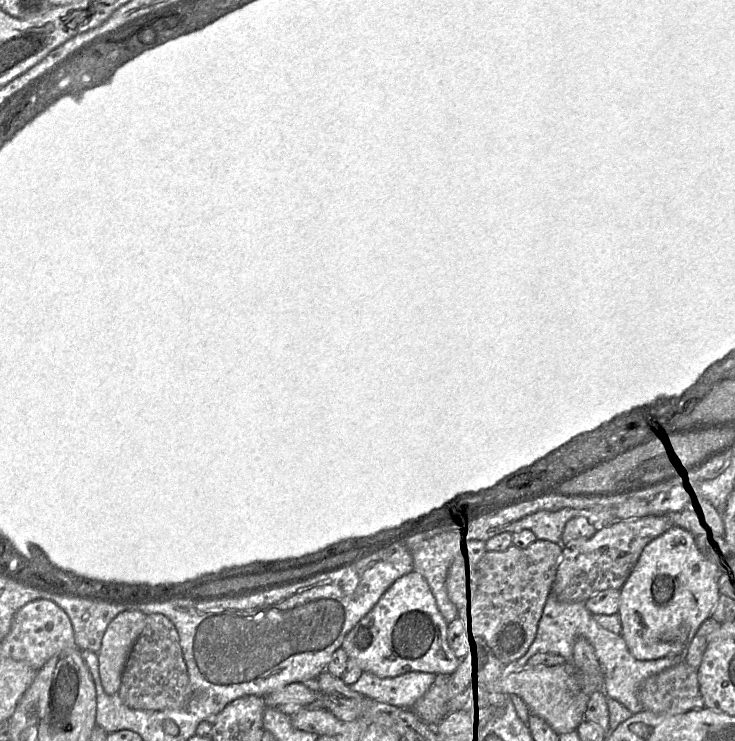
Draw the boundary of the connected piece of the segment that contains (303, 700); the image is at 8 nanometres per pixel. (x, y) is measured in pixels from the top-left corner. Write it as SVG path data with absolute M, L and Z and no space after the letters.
M292 683L282 689L264 696L266 708L274 709L292 716L302 709L306 709L315 699L316 694L303 683Z

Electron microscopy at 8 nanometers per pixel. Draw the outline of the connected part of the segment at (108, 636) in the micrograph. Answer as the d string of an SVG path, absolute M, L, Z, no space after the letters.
M131 610L118 614L109 623L97 653L100 680L106 694L118 693L128 657L145 619L142 612Z

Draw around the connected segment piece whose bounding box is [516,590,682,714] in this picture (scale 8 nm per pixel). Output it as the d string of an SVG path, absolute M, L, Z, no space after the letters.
M551 590L538 625L536 638L526 654L516 661L516 666L526 667L529 660L541 652L558 654L572 662L575 642L579 637L585 638L593 646L602 670L604 693L607 698L618 701L633 714L643 711L643 706L638 698L640 685L650 676L671 668L682 661L682 655L667 656L657 660L636 659L622 637L622 632L614 634L601 627L586 608L585 602L566 603L559 601Z

